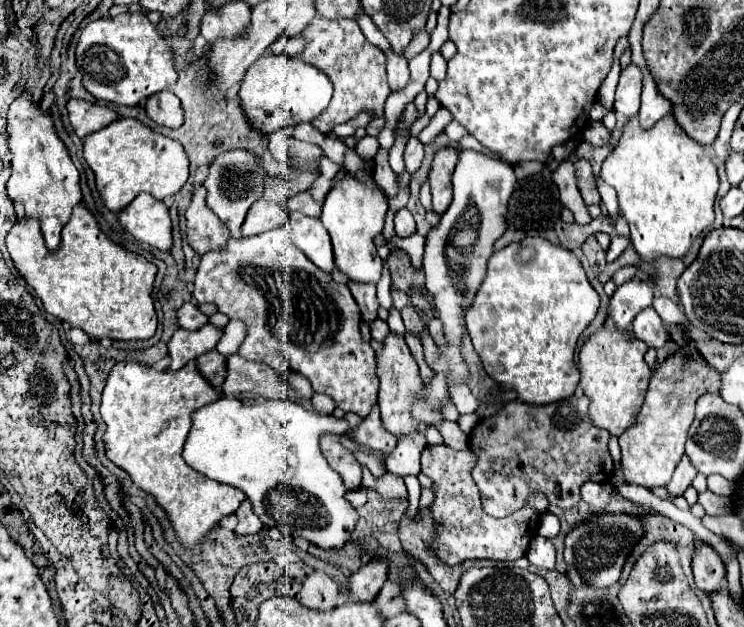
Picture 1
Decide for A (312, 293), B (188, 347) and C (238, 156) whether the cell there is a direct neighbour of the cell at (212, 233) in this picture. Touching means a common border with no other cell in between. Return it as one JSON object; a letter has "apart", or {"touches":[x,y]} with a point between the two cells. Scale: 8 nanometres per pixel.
{"A":{"touches":[216,251]},"B":"apart","C":{"touches":[214,212]}}

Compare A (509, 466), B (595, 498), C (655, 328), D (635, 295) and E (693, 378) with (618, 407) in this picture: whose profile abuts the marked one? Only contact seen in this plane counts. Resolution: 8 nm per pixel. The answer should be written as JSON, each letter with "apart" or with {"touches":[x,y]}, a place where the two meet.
{"A":{"touches":[590,420]},"B":"apart","C":{"touches":[642,340]},"D":{"touches":[617,328]},"E":{"touches":[641,406]}}

